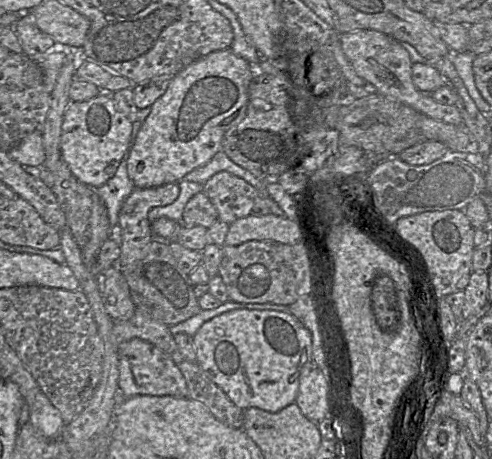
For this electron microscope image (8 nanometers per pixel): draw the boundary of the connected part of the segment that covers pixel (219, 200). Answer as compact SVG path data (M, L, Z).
M219 172L213 175L203 185L203 192L216 208L218 219L227 224L231 224L240 218L251 215L254 201L260 196L257 189L251 184L229 172Z

